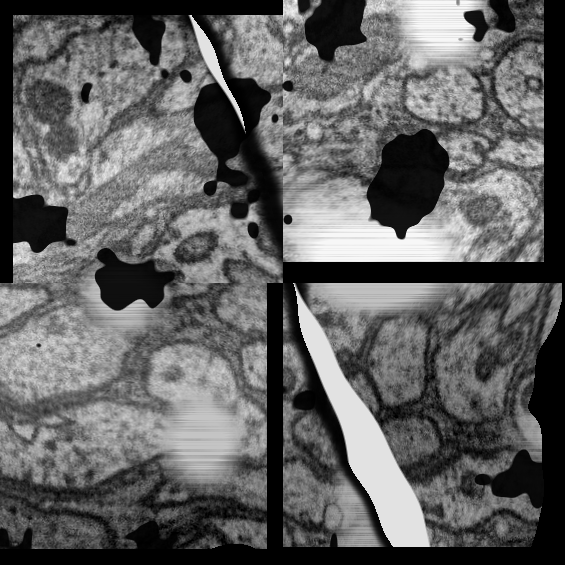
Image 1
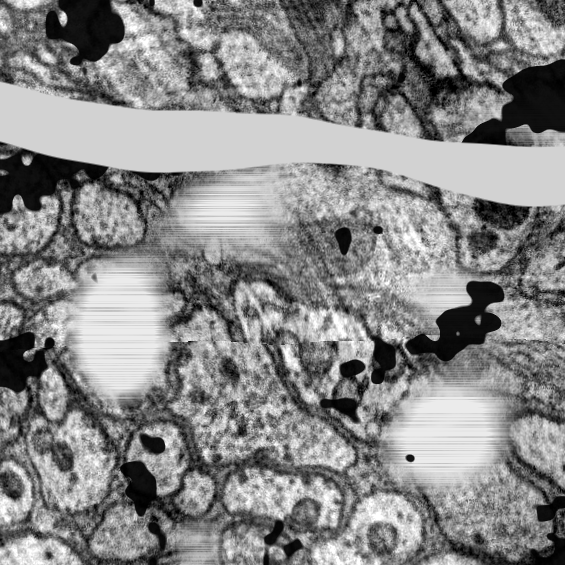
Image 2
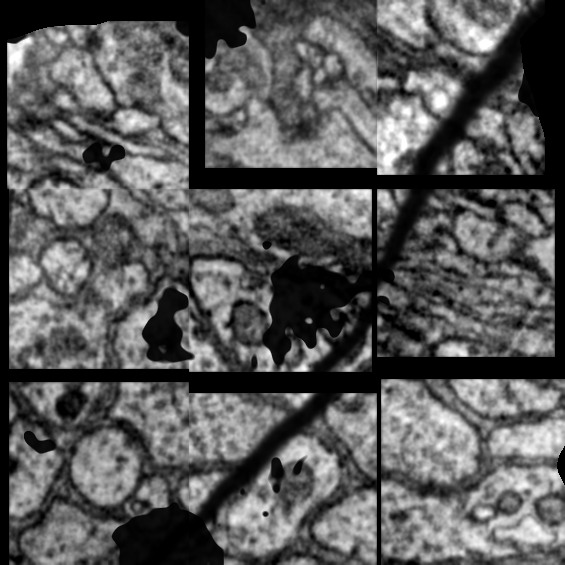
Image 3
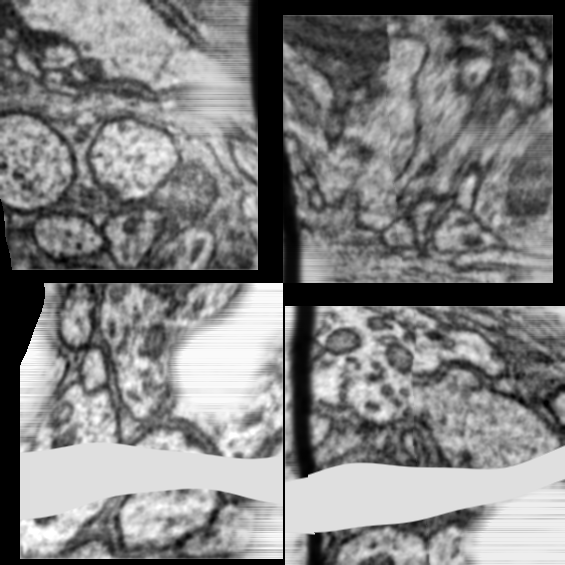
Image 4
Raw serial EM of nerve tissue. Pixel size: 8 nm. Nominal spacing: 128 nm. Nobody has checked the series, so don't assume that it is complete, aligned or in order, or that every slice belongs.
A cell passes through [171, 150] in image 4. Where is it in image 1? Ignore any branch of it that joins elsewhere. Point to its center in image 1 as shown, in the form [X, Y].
[448, 100]

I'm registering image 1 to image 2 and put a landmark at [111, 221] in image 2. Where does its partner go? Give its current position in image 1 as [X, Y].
[438, 104]

